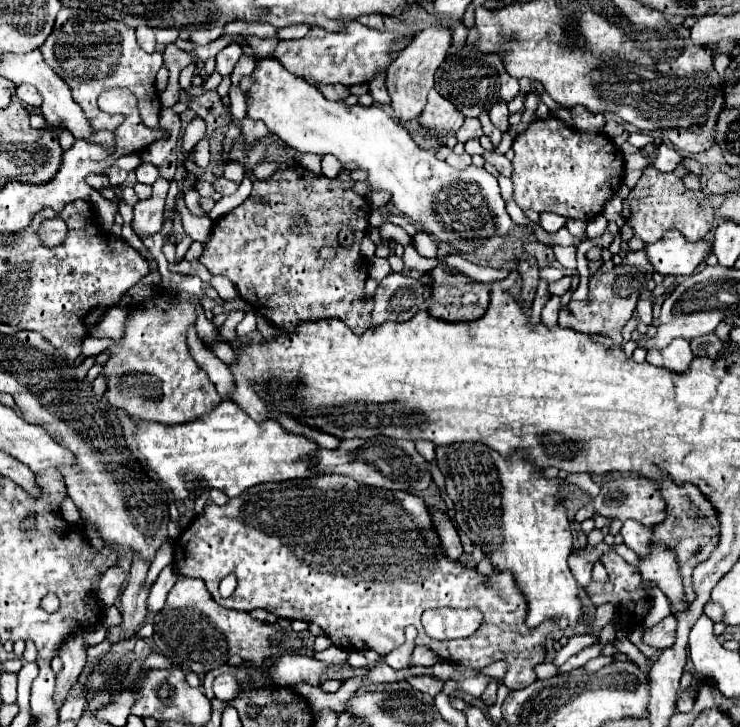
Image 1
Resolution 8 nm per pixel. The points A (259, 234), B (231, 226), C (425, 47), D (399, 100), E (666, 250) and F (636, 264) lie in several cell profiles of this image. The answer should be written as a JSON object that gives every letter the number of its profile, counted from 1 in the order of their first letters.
{"A":1,"B":1,"C":2,"D":2,"E":3,"F":4}

